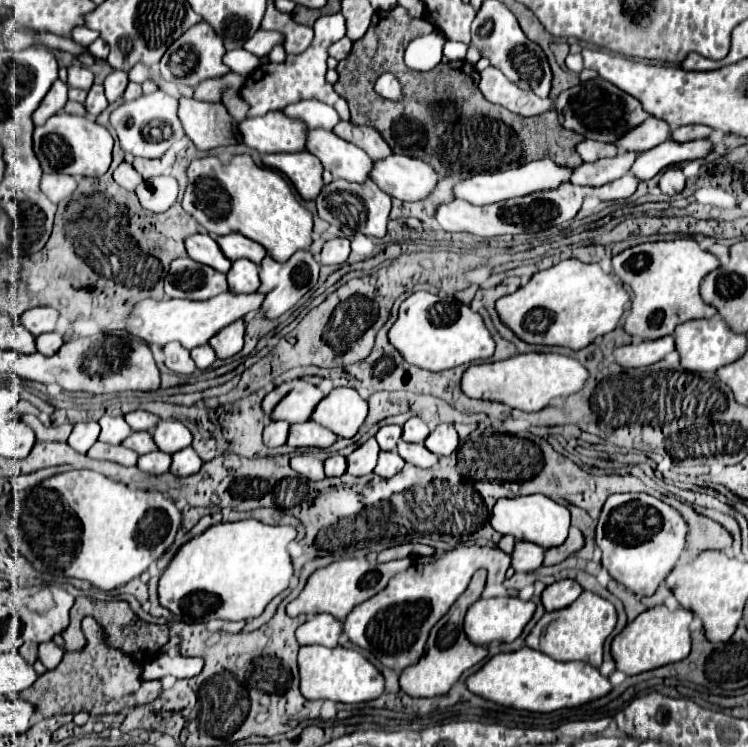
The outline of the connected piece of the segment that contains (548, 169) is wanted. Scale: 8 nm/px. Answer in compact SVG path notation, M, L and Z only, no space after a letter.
M542 158L542 160L522 164L518 168L512 168L512 170L494 172L494 174L486 172L486 174L476 174L472 178L460 180L458 184L454 184L452 192L454 192L454 198L462 198L462 200L468 200L470 204L482 206L482 204L492 204L492 202L516 198L516 196L526 196L526 194L532 194L536 190L552 190L558 184L568 182L568 178L570 178L570 168L556 166L550 158Z

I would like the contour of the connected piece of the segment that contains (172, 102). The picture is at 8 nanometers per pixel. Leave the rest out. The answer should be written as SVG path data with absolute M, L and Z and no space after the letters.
M156 90L152 94L142 94L132 102L124 102L110 114L110 124L118 134L120 146L124 152L130 152L138 158L160 158L170 146L174 136L182 136L180 120L176 116L176 98Z

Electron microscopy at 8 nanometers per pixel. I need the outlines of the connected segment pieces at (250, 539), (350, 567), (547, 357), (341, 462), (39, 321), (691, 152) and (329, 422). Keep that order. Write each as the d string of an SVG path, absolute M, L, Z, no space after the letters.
M240 520L240 522L222 522L210 526L204 534L186 542L168 564L166 572L158 584L160 604L170 612L180 616L184 622L208 622L214 618L220 620L248 620L264 612L272 598L284 592L294 578L294 566L288 552L288 544L296 538L294 526L268 526L260 520Z
M348 558L348 560L332 562L330 566L316 570L308 578L306 588L302 590L302 594L294 602L288 604L286 612L288 612L288 616L328 612L334 618L344 620L346 614L350 614L350 610L354 610L354 606L366 602L368 598L372 598L374 594L384 590L388 586L390 578L394 574L400 574L400 572L408 570L410 564L414 564L414 560L410 560L410 558L406 558L406 560L392 560L392 562L386 562L386 564L380 564L380 562L370 564L366 558Z
M530 352L512 356L502 362L484 362L470 366L462 376L462 390L470 398L496 400L510 408L536 412L546 408L556 396L570 396L582 390L582 386L586 386L586 378L590 378L590 372L570 356Z
M328 456L324 460L324 470L326 470L326 476L342 476L346 472L346 458L344 456Z
M38 306L38 308L30 308L20 316L20 322L26 330L30 330L32 334L40 336L44 332L52 332L56 328L56 322L60 318L60 312L52 306Z
M694 140L694 142L664 142L660 146L654 146L654 150L646 150L638 154L634 166L630 168L630 174L634 174L638 180L650 180L654 178L660 170L686 162L686 160L696 160L704 158L712 150L712 142L706 140Z
M334 388L316 406L312 420L332 430L338 438L352 438L368 416L368 402L354 388Z

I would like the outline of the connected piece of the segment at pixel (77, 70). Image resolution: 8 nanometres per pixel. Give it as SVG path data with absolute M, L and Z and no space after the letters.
M70 66L68 68L68 86L88 90L94 84L94 74L86 66Z

